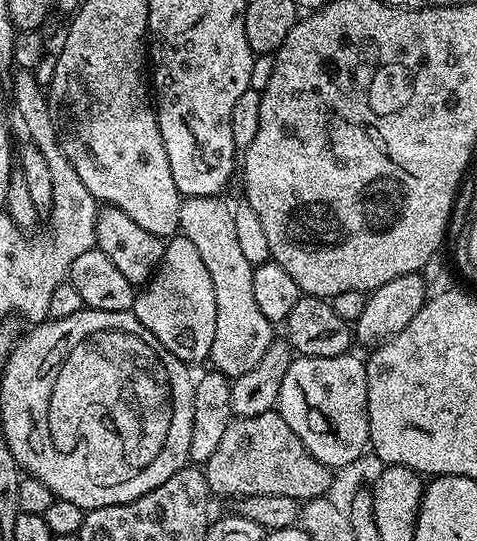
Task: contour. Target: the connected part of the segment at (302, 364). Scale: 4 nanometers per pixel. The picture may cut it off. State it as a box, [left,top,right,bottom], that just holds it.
[278,355,369,468]

